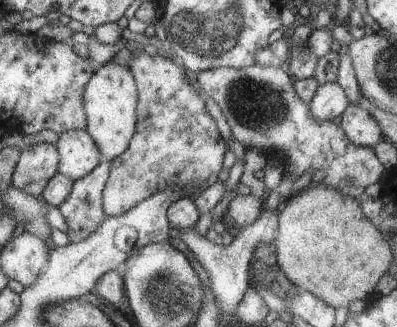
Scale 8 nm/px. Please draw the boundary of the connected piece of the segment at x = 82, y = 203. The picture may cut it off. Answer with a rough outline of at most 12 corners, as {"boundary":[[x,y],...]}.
{"boundary":[[103,159],[73,182],[57,207],[69,243],[90,237],[107,218]]}

